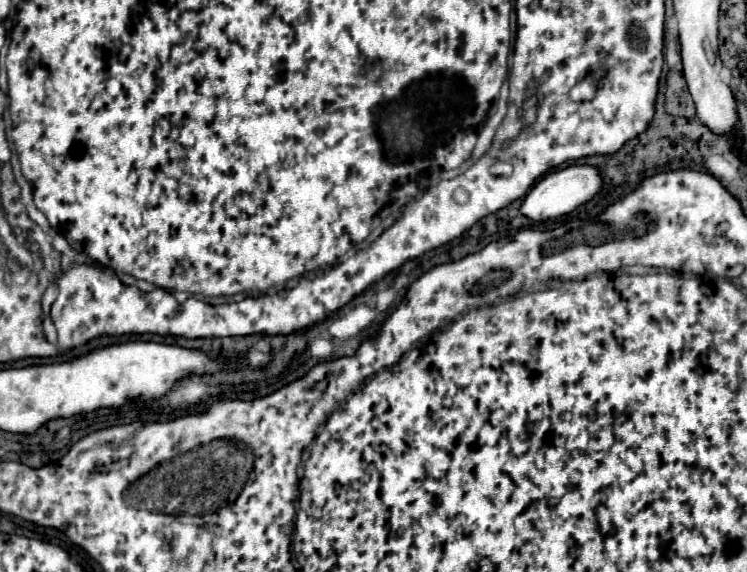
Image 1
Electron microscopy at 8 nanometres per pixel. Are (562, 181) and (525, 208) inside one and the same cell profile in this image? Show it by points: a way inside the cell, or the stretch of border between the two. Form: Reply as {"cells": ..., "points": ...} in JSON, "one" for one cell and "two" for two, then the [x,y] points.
{"cells":"one","points":[[545,201]]}

